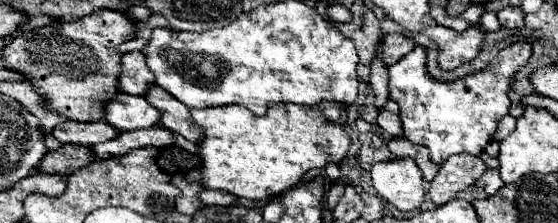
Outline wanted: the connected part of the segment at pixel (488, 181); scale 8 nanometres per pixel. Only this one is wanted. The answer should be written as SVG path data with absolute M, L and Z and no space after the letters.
M486 170L486 172L482 174L482 178L476 182L476 186L484 188L484 192L486 192L488 196L492 196L492 194L496 194L496 192L504 186L504 182L502 182L498 170Z

